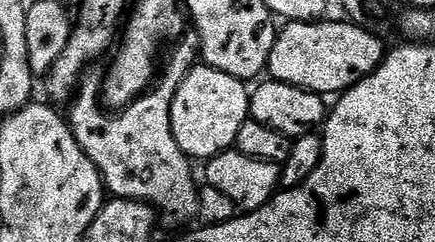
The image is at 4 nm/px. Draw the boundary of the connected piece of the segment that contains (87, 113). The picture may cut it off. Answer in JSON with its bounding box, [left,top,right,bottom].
[68,35,200,224]

